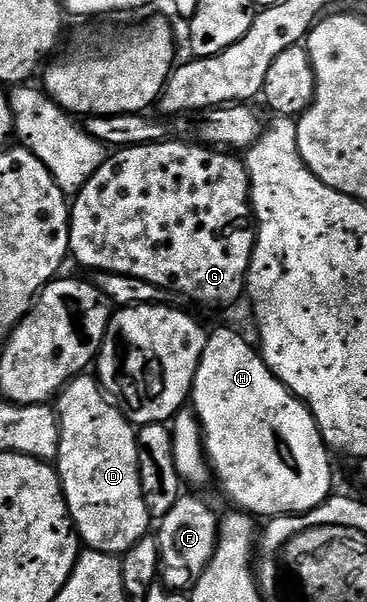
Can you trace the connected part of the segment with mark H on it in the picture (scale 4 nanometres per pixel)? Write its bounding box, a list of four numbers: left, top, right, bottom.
[191,331,333,517]

